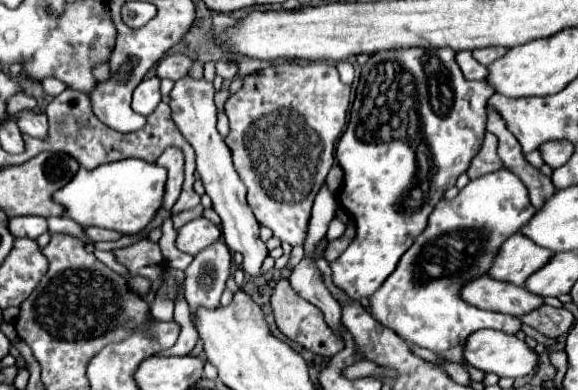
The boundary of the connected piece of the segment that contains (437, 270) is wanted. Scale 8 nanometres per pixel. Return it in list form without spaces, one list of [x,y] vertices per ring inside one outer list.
[[[508,168],[470,180],[454,200],[440,200],[436,204],[426,230],[404,252],[396,270],[370,296],[372,318],[394,330],[404,342],[438,354],[452,346],[462,346],[480,328],[518,334],[522,324],[516,316],[470,306],[458,298],[458,288],[486,274],[500,244],[516,234],[534,212],[536,208],[528,200],[526,186]]]

